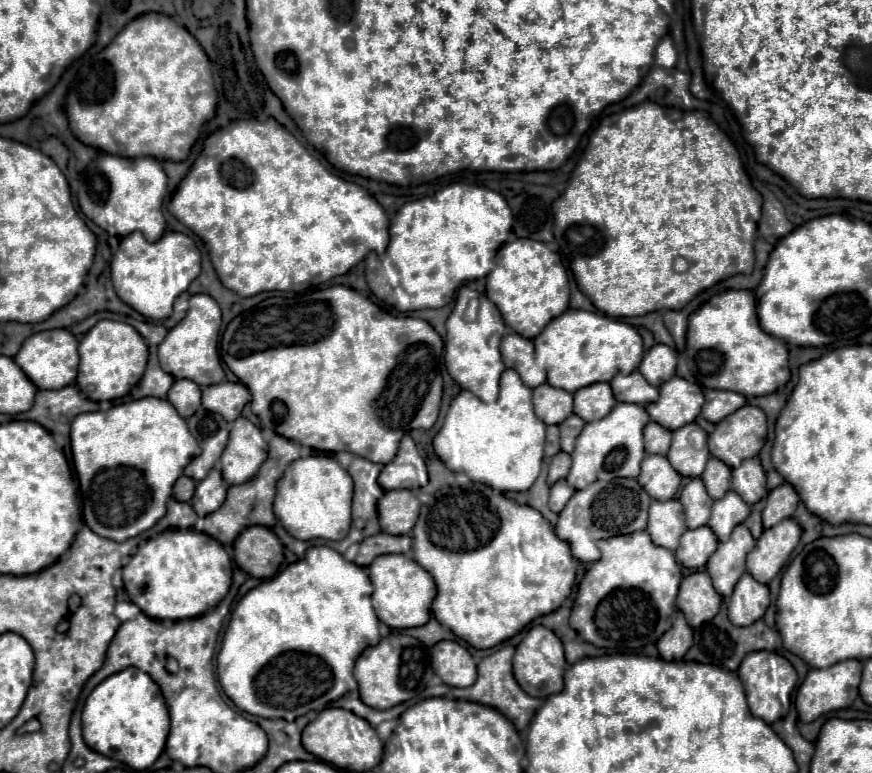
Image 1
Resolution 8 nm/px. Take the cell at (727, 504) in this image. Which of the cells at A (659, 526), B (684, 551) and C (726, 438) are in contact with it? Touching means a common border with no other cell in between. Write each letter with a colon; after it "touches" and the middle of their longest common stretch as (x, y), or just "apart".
A: apart
B: touches (713, 533)
C: apart

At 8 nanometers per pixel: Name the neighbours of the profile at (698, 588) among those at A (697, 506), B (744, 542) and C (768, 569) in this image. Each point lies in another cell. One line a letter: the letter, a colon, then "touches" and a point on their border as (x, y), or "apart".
A: apart
B: touches (714, 585)
C: apart

